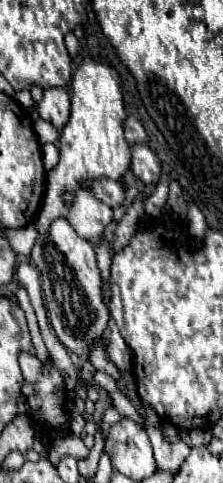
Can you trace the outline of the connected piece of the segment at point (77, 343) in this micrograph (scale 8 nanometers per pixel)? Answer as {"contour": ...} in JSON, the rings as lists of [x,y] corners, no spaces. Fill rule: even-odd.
{"contour":[[[59,217],[49,225],[45,235],[39,235],[31,259],[41,273],[41,285],[47,299],[49,323],[55,329],[59,341],[67,351],[87,355],[89,345],[103,337],[109,323],[109,309],[101,297],[101,273],[95,261],[95,249],[91,241],[85,241],[75,233],[67,219]]]}

